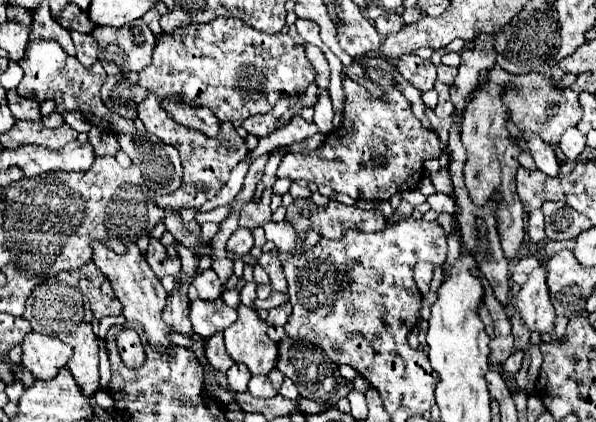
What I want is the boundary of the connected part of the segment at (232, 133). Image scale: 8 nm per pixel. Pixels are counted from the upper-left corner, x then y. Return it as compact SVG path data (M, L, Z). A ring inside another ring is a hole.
M152 93L140 103L137 110L137 117L142 120L146 130L158 136L162 142L174 146L182 158L182 168L184 168L182 188L178 188L178 192L170 194L168 198L154 198L154 202L160 208L170 208L170 210L200 208L206 200L216 196L216 192L228 181L230 170L248 154L246 142L238 136L236 128L230 122L222 124L220 134L214 140L210 140L208 136L202 136L202 132L194 132L190 128L182 128L181 124L176 124L176 120L172 120L162 108L159 98Z

